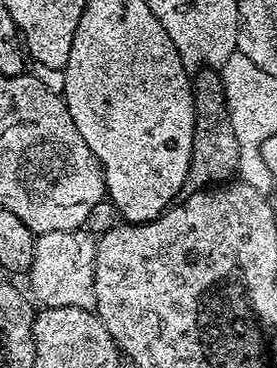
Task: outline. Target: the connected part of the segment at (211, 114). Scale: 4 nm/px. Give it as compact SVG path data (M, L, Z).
M217 69L203 70L192 80L194 88L194 139L192 160L188 168L185 189L193 192L215 184L225 184L237 175L240 160L240 144L232 128L232 120L226 114L226 97L222 87L222 75Z

